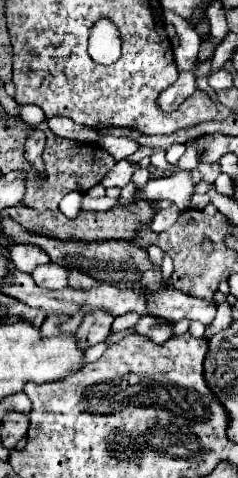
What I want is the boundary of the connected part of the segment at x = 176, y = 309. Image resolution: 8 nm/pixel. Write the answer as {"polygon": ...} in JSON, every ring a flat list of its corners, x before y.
{"polygon":[[174,288,146,292,146,294,148,294,148,308,174,322,188,318,188,320,198,320,208,326,216,316,216,306,218,306,216,302,204,302,200,298,182,294,180,290,174,290]]}

